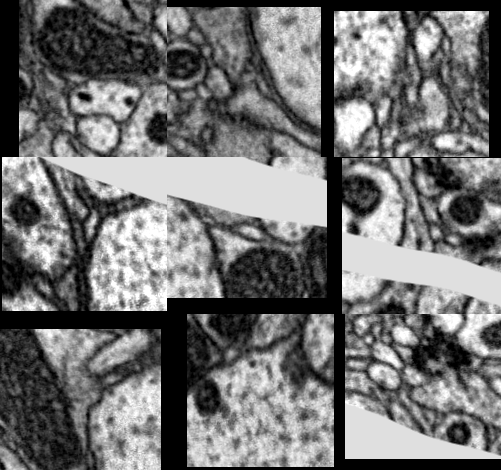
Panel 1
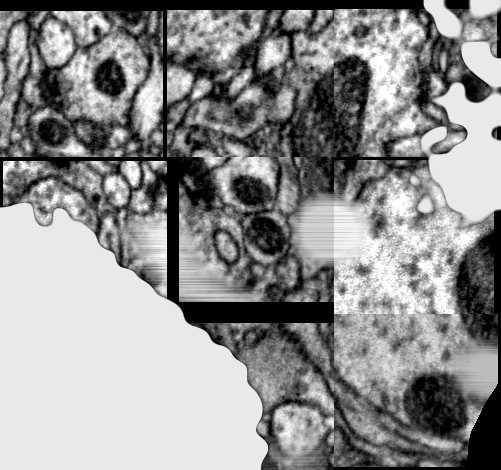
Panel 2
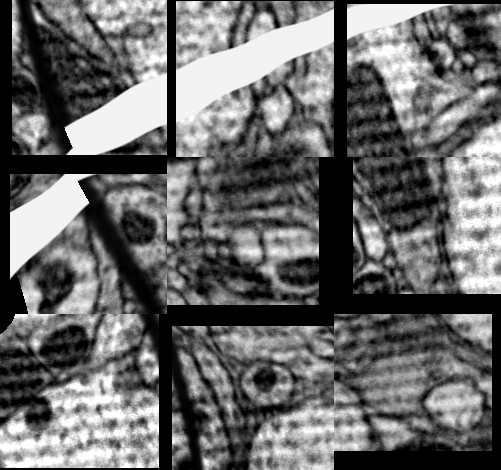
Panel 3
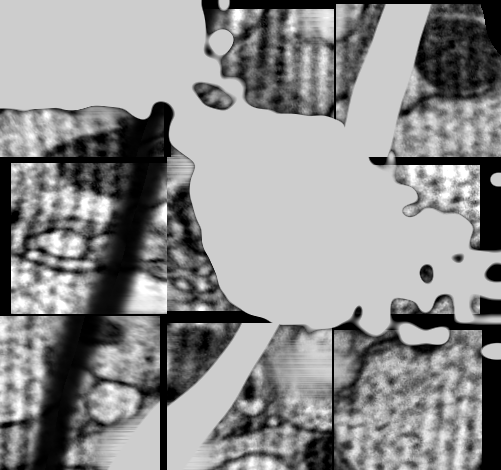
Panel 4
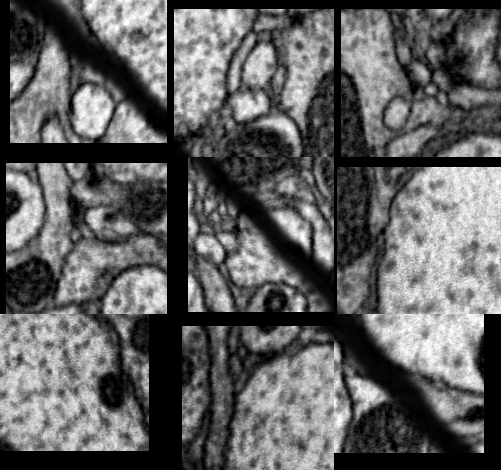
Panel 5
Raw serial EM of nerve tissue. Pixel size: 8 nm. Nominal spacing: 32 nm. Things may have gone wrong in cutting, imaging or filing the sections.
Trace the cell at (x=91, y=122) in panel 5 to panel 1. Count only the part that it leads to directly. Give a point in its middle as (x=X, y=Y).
(x=100, y=132)

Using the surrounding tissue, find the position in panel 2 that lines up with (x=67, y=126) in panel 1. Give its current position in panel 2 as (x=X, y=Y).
(x=35, y=17)

